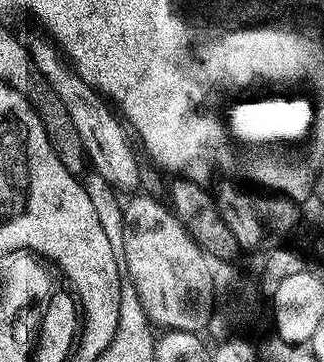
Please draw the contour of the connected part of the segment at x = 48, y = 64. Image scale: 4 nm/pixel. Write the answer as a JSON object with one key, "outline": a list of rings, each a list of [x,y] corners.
{"outline":[[[50,42],[47,43],[32,46],[31,59],[35,62],[37,70],[45,73],[49,85],[53,85],[53,89],[61,97],[61,102],[65,104],[65,109],[69,109],[69,117],[73,117],[73,125],[77,125],[77,133],[81,133],[83,149],[87,152],[90,166],[95,166],[92,167],[94,174],[105,177],[107,184],[114,187],[116,192],[138,192],[140,190],[139,159],[135,156],[130,141],[127,140],[128,132],[120,116],[113,110],[112,104],[90,87],[81,76],[75,74],[61,58],[60,52]]]}

